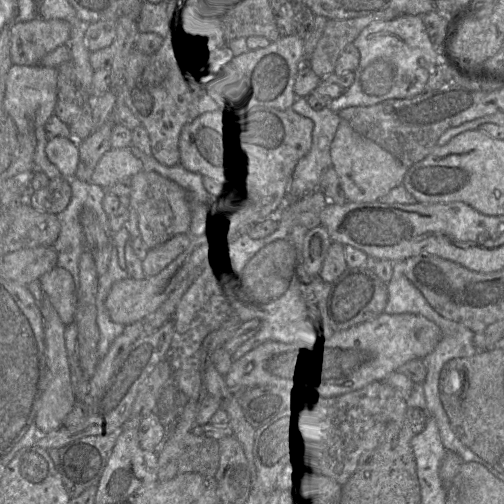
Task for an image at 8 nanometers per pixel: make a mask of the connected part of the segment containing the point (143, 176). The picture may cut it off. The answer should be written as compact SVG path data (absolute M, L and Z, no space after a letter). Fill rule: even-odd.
M140 171L131 177L128 210L136 216L139 237L147 249L175 235L187 234L190 229L191 210L186 190L156 172Z

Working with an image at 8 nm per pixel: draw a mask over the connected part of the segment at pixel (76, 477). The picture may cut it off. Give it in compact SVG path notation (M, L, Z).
M115 434L79 439L59 448L54 469L68 501L95 486L102 475Z

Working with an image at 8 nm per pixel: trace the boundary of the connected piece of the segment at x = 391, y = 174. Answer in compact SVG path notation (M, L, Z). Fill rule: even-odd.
M341 119L330 146L330 157L348 202L375 202L389 193L394 187L402 185L407 168L391 153L381 146L357 133L350 124Z

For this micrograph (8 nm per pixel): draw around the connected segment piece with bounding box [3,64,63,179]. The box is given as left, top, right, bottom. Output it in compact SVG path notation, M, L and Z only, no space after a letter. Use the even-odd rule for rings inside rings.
M12 64L6 76L3 100L3 108L6 114L15 122L18 134L33 131L37 140L34 166L36 170L44 172L49 179L63 178L58 168L48 160L45 152L48 141L45 124L50 116L54 114L54 108L59 99L57 79L57 68Z

